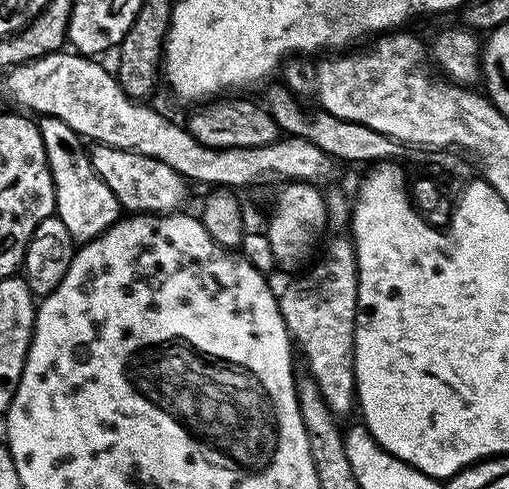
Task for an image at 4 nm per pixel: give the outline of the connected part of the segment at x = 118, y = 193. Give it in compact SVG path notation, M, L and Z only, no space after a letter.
M95 144L89 155L93 170L109 186L121 208L128 213L166 214L184 207L182 204L189 189L188 181L177 174L177 170L165 166L165 162L157 162L157 158L129 150L117 150L104 144Z

